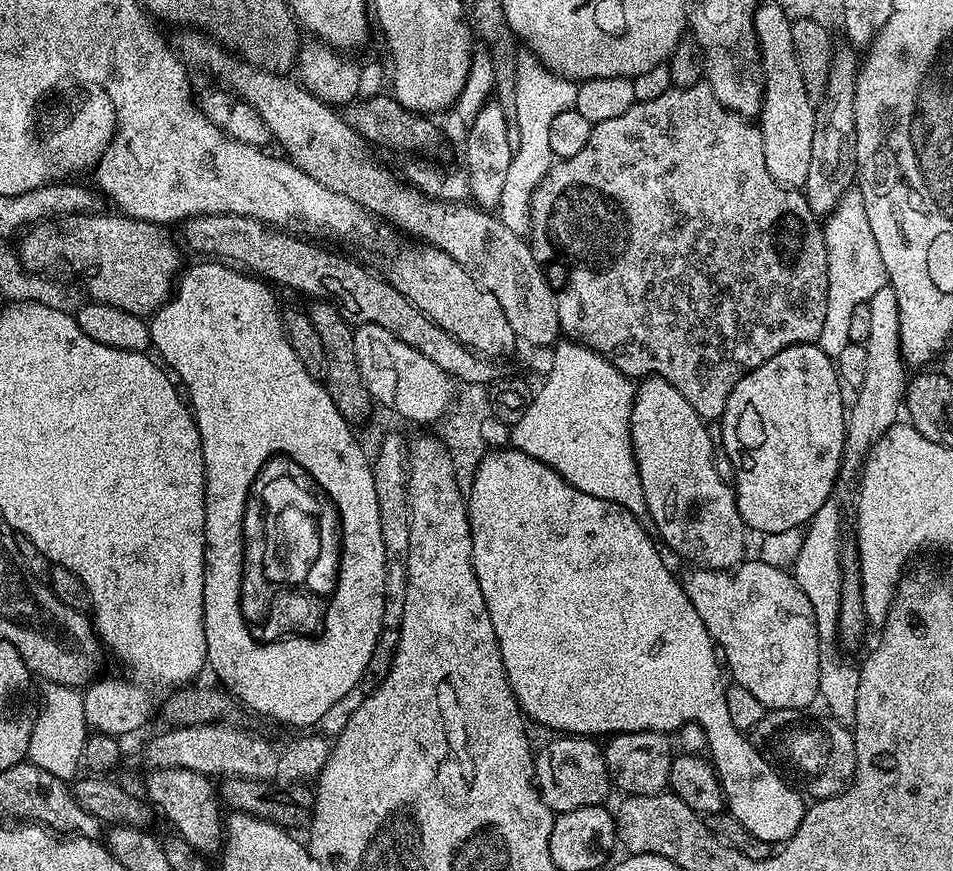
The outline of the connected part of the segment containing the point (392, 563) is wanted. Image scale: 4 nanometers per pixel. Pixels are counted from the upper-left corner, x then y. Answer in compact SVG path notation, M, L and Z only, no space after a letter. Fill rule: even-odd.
M396 432L386 435L380 450L372 460L372 472L378 511L381 519L382 540L385 542L385 592L384 628L399 628L402 610L406 606L406 586L408 582L408 547L410 546L410 526L408 525L407 491L407 443Z

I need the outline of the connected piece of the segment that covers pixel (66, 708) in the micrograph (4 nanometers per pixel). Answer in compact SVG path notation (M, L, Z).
M48 681L41 687L43 688L41 694L40 691L38 694L40 703L31 730L27 759L29 763L40 766L42 770L47 770L66 782L73 779L78 774L77 770L80 770L81 752L88 737L83 693L79 689Z

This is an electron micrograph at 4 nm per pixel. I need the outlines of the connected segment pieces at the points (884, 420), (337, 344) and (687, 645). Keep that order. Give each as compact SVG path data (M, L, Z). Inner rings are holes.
M885 285L882 290L878 290L878 293L874 294L874 298L869 300L867 306L866 306L866 313L868 312L868 336L867 338L864 338L864 345L866 348L866 372L863 375L863 386L857 391L856 396L858 398L855 400L853 406L851 403L850 411L847 413L846 421L845 421L845 433L844 433L844 446L843 446L843 458L841 460L841 473L843 474L843 477L852 479L857 475L862 469L864 465L864 458L868 455L869 449L872 448L874 442L878 440L890 428L890 426L894 423L897 423L897 420L899 419L898 412L901 413L902 410L902 401L905 395L905 387L906 387L906 381L908 378L908 373L906 374L906 363L905 359L903 357L903 354L901 352L900 348L900 324L901 324L901 316L898 312L898 300L897 295L894 294L894 290L892 289L891 285Z
M316 302L307 309L308 317L314 322L318 334L322 334L322 346L326 350L326 387L334 406L345 422L359 426L372 416L374 401L370 390L366 390L366 382L362 382L362 370L358 370L358 360L354 358L353 325L345 320L344 315L332 304Z
M511 446L483 453L473 476L472 485L466 490L466 503L472 535L474 574L478 578L478 586L482 586L482 596L485 598L486 610L489 611L490 621L494 626L494 634L498 638L502 662L512 693L520 703L520 711L531 723L533 720L544 728L553 728L553 733L556 734L607 738L615 736L617 732L632 732L632 704L628 704L632 696L620 696L620 692L624 692L624 684L620 684L624 676L628 676L628 680L632 680L632 676L664 676L664 672L668 672L672 664L700 664L704 672L712 672L712 680L722 680L722 668L718 663L718 652L714 647L712 635L709 634L702 618L698 618L694 602L690 602L686 593L680 596L684 591L683 583L664 565L664 560L656 549L657 541L646 530L642 530L638 518L634 518L630 510L614 502L594 498L594 494L586 494L570 486L570 482L566 482L566 478L558 475L553 468ZM596 584L620 584L620 588L624 588L624 592L620 592L620 608L616 608L616 592L612 592L612 596L608 596L608 600L600 604L600 596L596 596ZM668 584L676 588L672 596L668 596Z

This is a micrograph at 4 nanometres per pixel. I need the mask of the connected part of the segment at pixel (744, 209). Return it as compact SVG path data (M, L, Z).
M699 82L690 85L688 88L675 88L673 86L666 88L665 92L660 92L657 96L650 97L649 100L644 100L644 98L637 99L636 103L630 106L630 110L626 110L626 114L618 114L618 118L606 118L606 122L598 122L592 125L590 136L586 141L584 149L579 150L578 154L575 154L573 157L557 159L553 163L551 170L546 174L546 178L542 178L538 190L534 190L532 195L530 243L534 258L540 265L548 266L548 263L560 264L561 270L564 271L564 281L561 282L560 288L558 284L555 294L560 331L565 337L587 344L589 348L600 352L626 377L662 377L663 380L670 382L679 390L682 398L686 398L686 402L690 402L690 406L694 406L694 410L698 410L698 414L705 422L716 422L719 421L721 414L726 410L726 402L730 398L734 386L743 376L750 374L750 370L762 366L762 362L774 358L774 354L778 354L784 348L789 348L791 344L810 344L819 341L822 334L822 321L826 319L828 251L826 250L821 221L816 214L811 212L803 191L782 188L778 182L774 182L774 178L770 178L770 170L766 170L766 154L762 150L762 134L759 127L751 119L742 117L736 112L731 112L726 106L722 106L722 102L718 102L718 98L714 98L714 94L707 82Z

